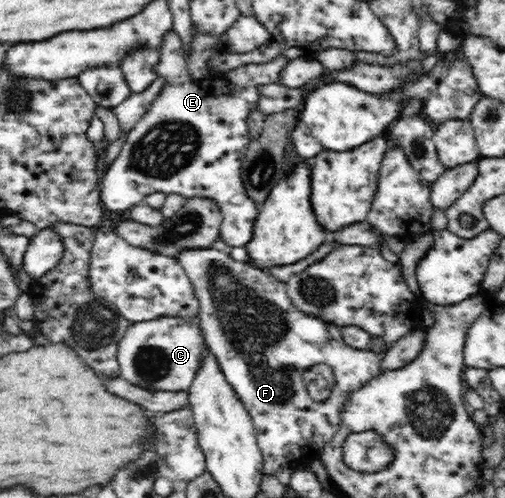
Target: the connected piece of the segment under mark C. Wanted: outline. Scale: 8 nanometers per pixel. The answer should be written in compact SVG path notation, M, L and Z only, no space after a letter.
M159 316L155 320L129 326L119 339L117 359L120 377L152 391L187 391L199 373L201 360L207 354L205 337L196 318Z

